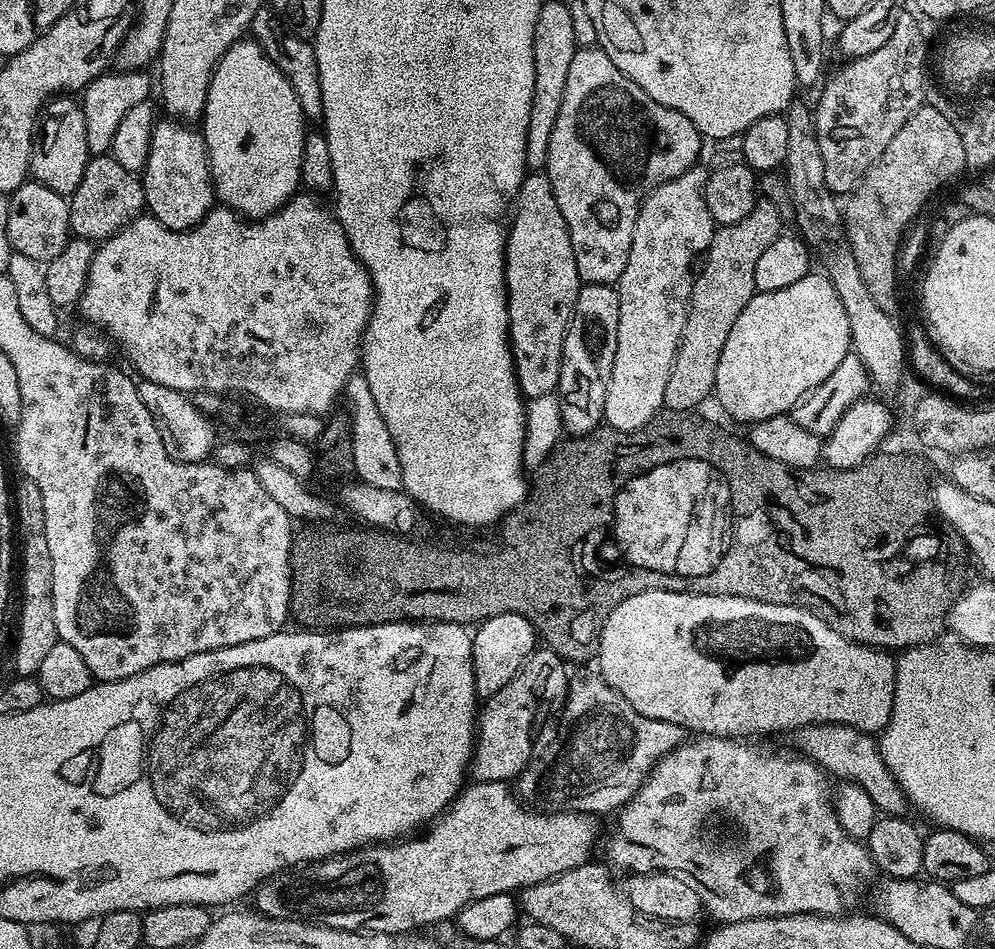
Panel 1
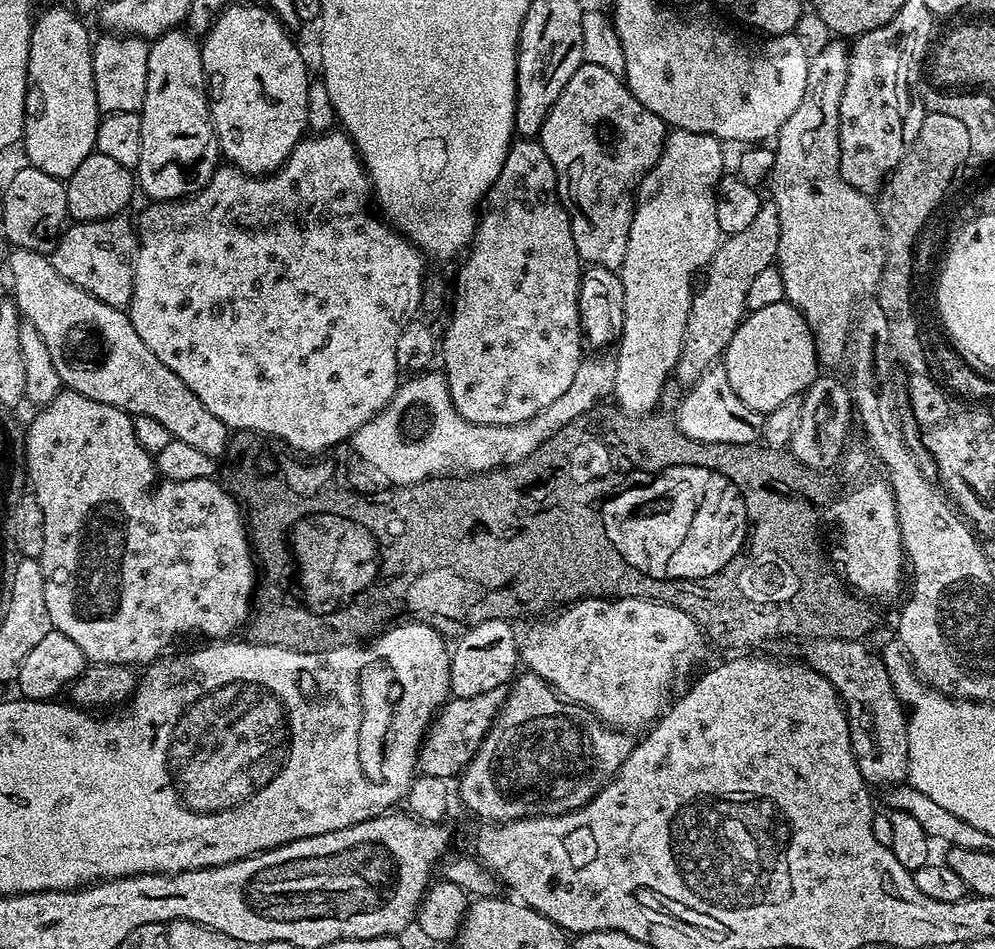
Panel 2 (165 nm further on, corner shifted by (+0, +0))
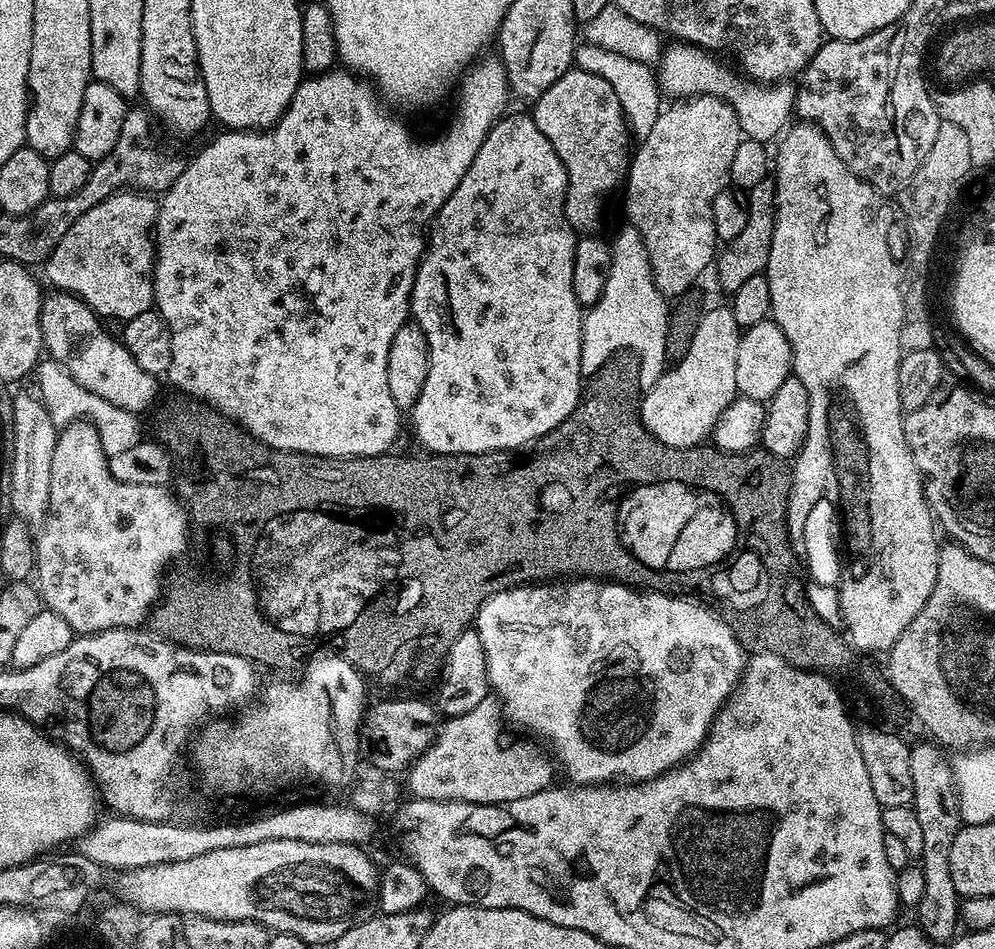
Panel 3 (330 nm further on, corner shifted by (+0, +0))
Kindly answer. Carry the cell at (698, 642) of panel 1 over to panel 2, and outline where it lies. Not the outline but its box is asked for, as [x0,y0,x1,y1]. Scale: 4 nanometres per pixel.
[803,640,908,786]

